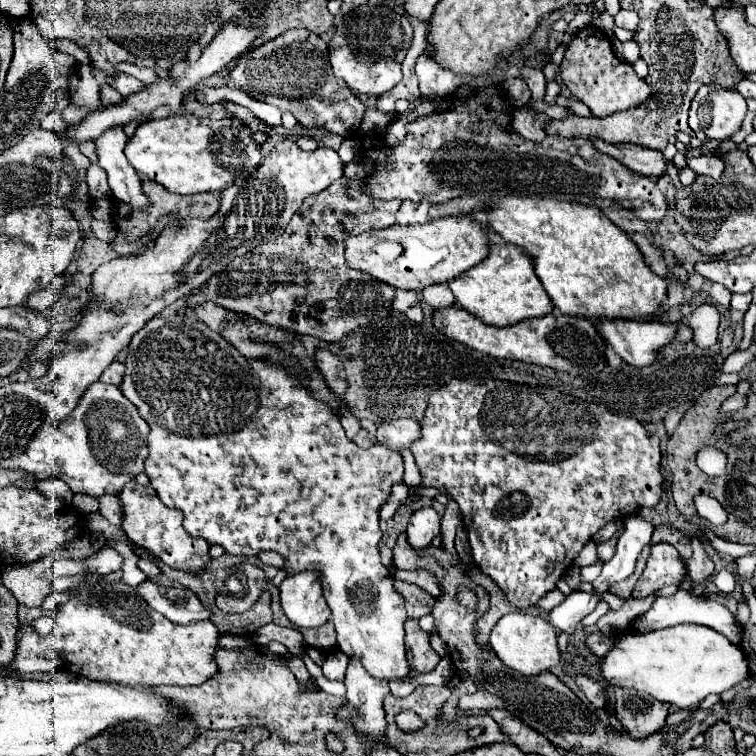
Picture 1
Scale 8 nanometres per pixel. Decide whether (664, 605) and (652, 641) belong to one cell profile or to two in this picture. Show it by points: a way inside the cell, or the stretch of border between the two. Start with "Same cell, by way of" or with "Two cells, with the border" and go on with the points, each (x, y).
Two cells, with the border (637, 633), (646, 634), (647, 632), (654, 632), (684, 623), (700, 624), (714, 628), (735, 644)

